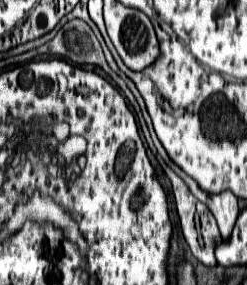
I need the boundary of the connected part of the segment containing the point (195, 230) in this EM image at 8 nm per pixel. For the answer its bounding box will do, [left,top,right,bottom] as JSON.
[157,157,220,267]

